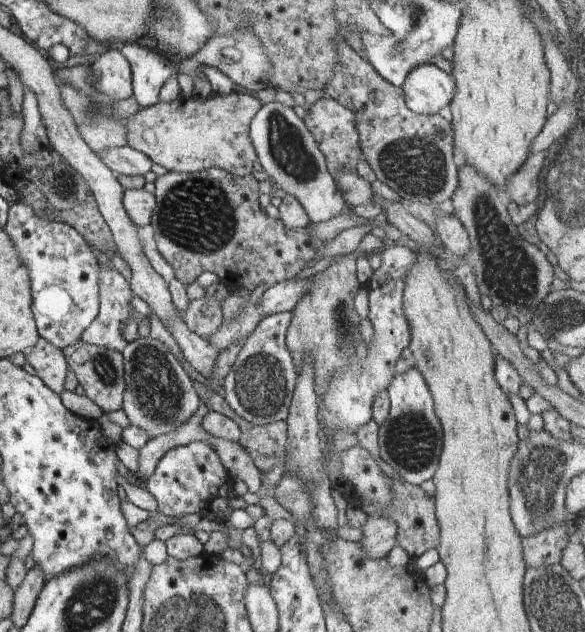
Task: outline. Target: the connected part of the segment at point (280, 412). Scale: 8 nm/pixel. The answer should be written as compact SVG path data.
M292 311L268 316L244 340L244 346L225 378L224 399L242 420L256 425L286 421L296 385L296 369L286 346Z

